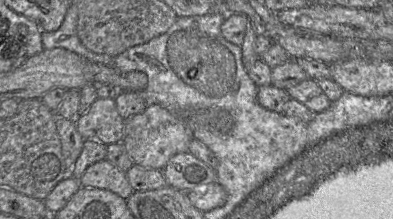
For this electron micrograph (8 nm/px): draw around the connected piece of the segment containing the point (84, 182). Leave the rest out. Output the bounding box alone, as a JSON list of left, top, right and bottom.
[80,159,134,199]

